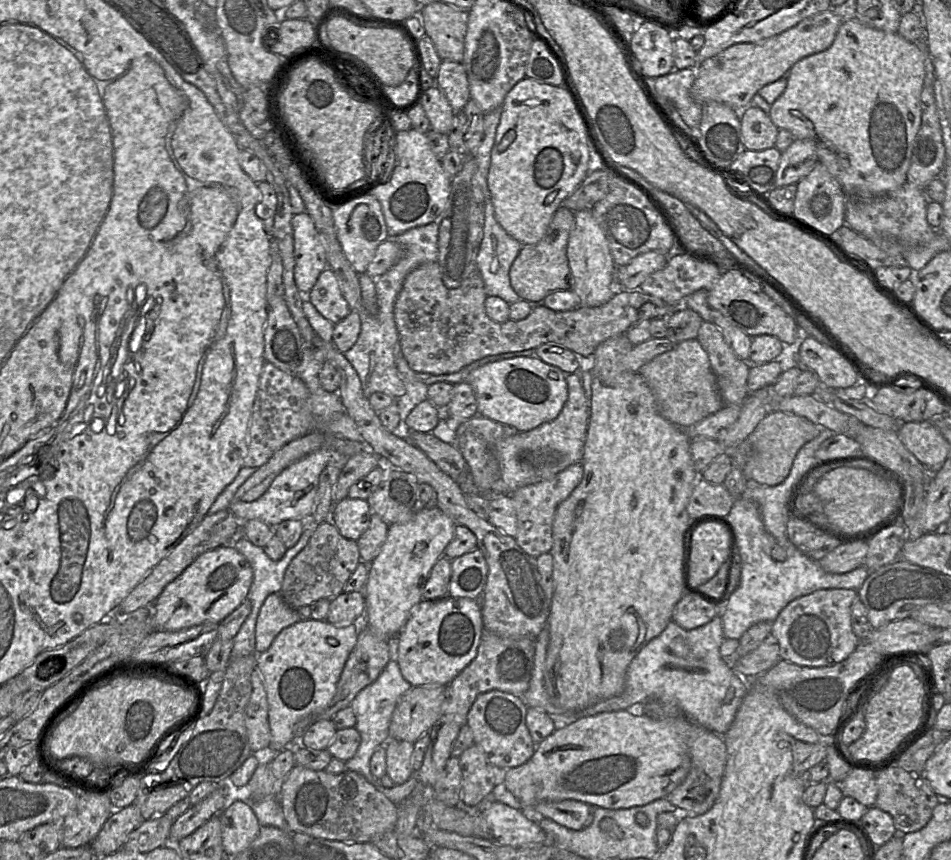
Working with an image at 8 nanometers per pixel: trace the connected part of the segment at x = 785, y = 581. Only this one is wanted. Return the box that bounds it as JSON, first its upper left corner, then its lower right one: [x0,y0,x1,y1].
[721,497,873,639]

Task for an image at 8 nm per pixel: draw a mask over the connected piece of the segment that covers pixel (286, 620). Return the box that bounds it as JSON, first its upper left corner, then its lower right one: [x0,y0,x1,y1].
[255,593,298,652]

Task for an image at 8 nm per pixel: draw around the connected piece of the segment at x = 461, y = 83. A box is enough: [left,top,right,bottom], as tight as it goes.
[435,60,470,112]

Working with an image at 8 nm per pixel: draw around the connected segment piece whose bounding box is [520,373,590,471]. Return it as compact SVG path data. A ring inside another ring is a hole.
M579 373L566 374L566 382L568 398L559 415L554 420L543 423L532 430L520 432L521 438L530 438L531 449L554 450L558 453L561 456L561 471L572 464L582 462L590 418L590 400L582 387Z

